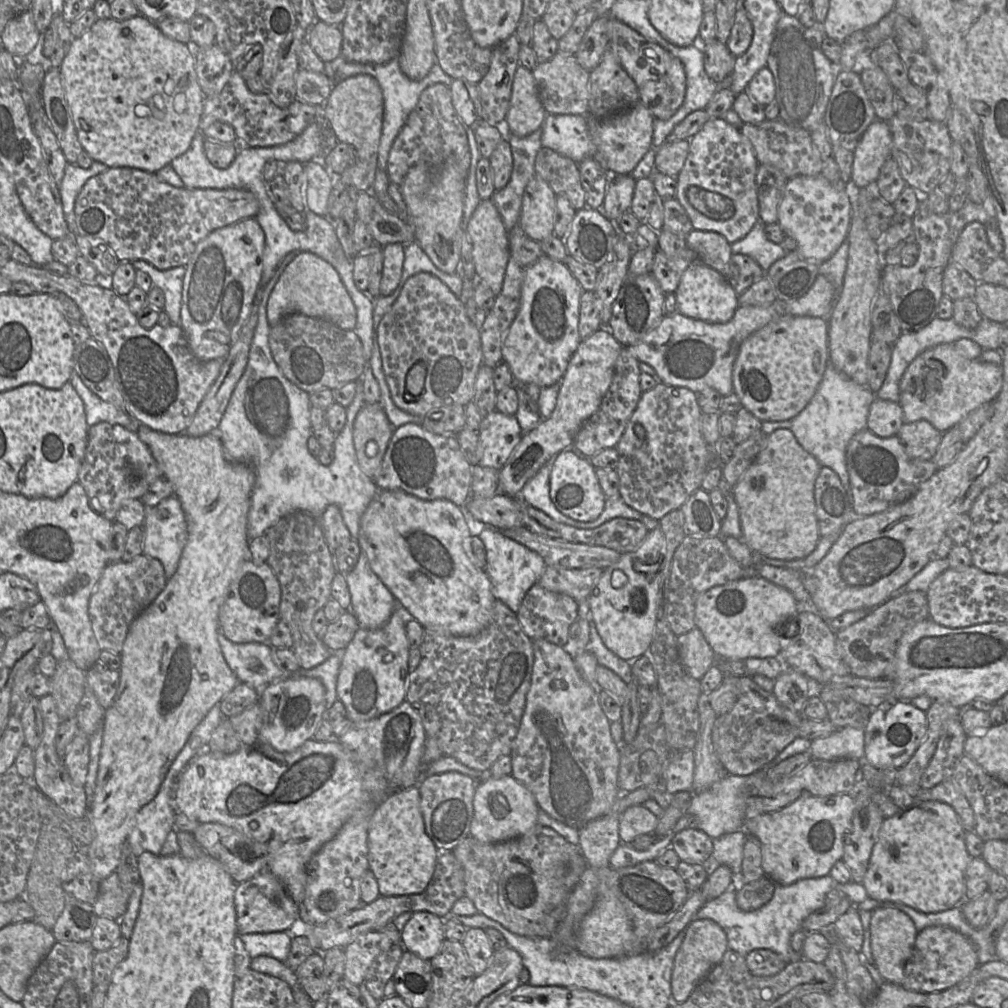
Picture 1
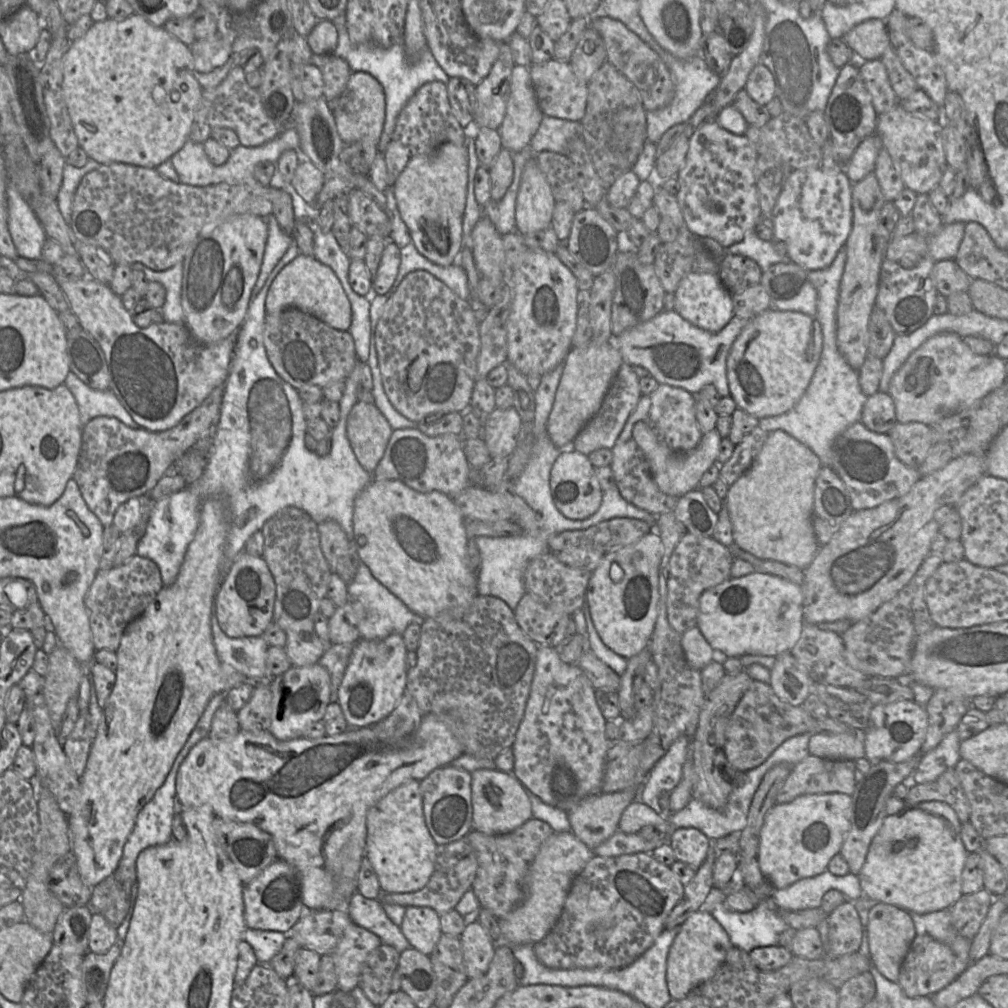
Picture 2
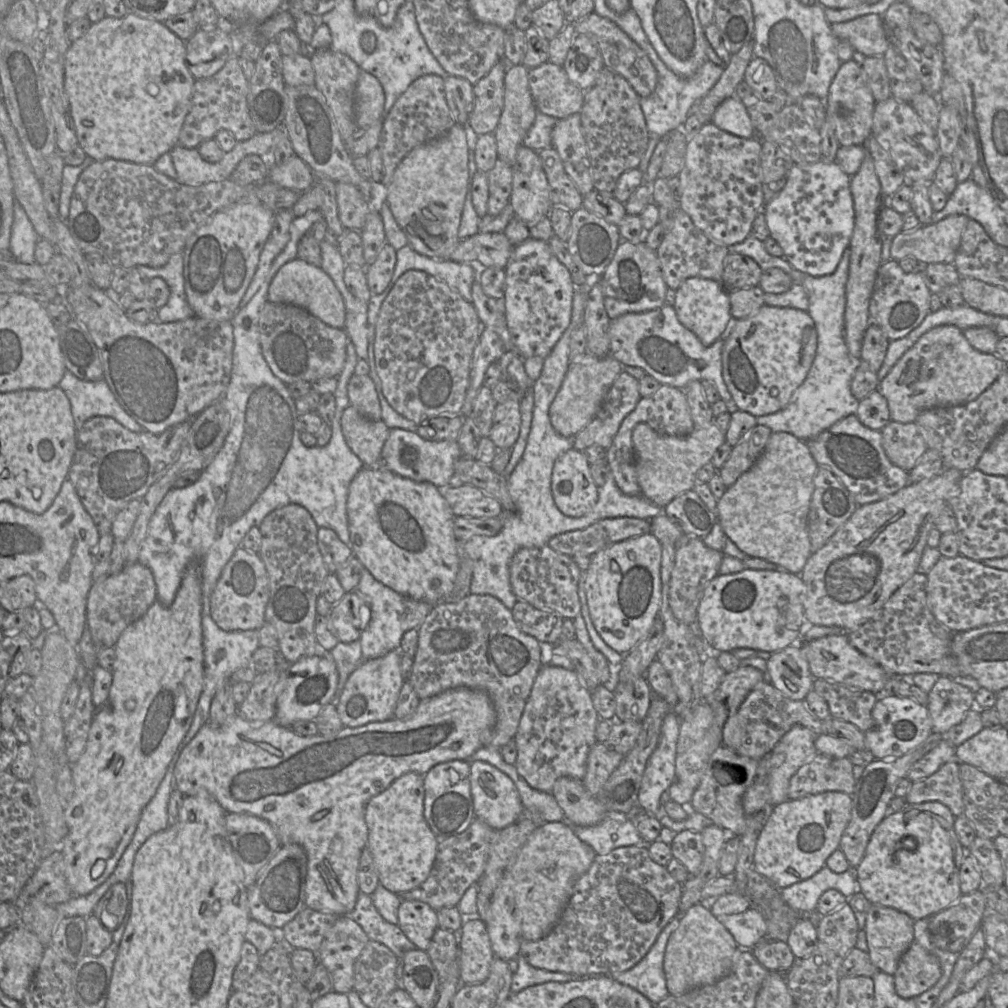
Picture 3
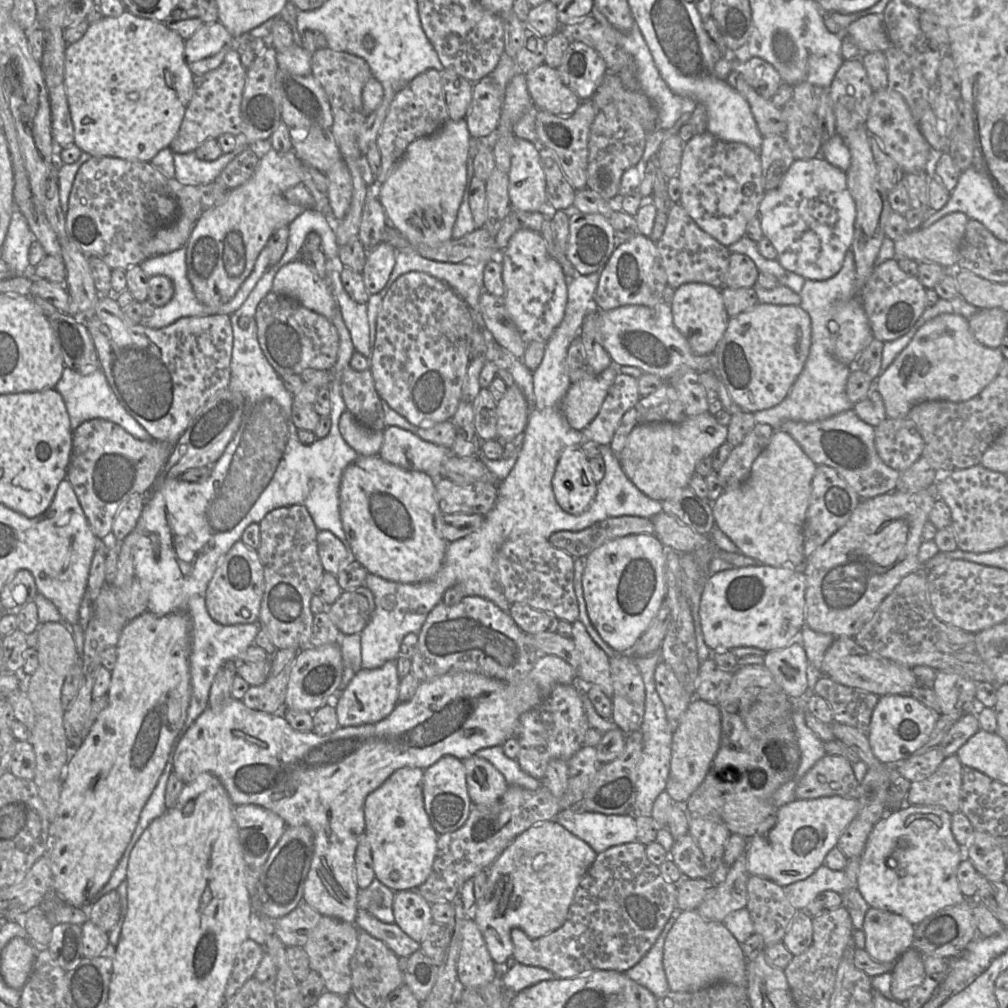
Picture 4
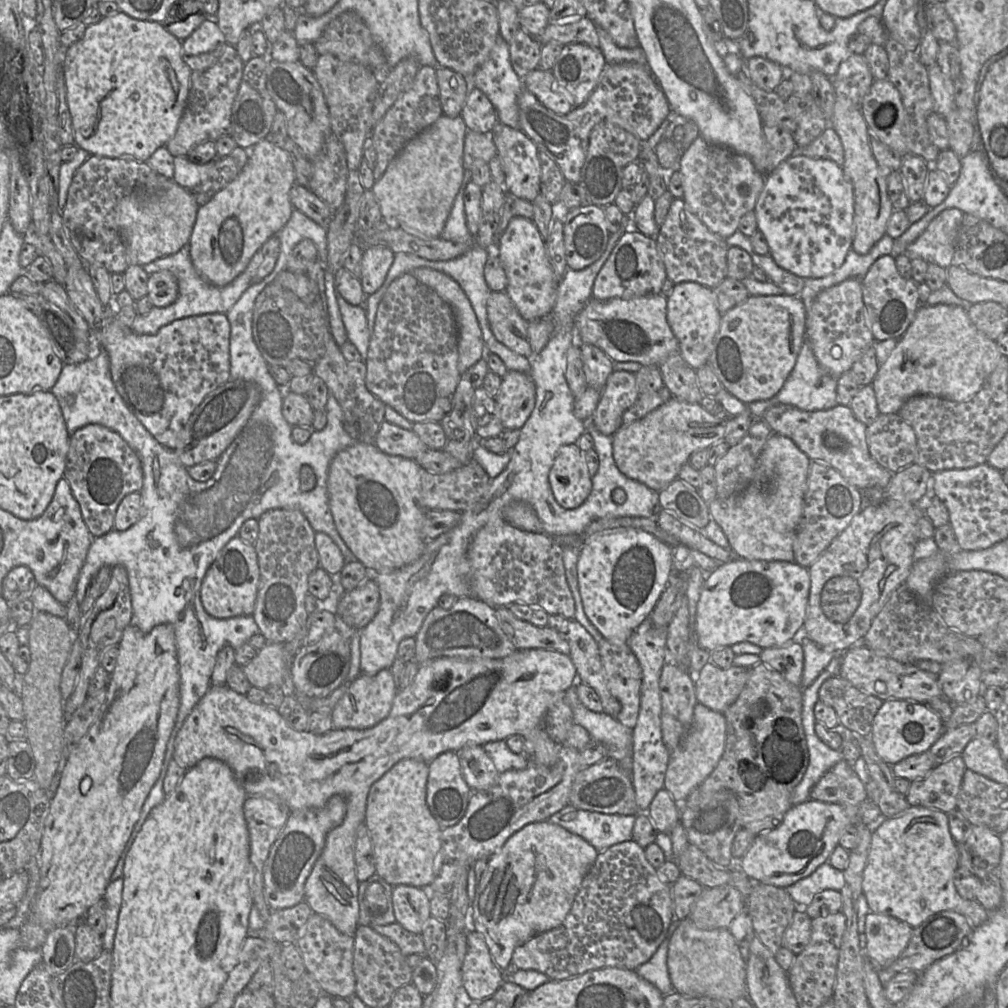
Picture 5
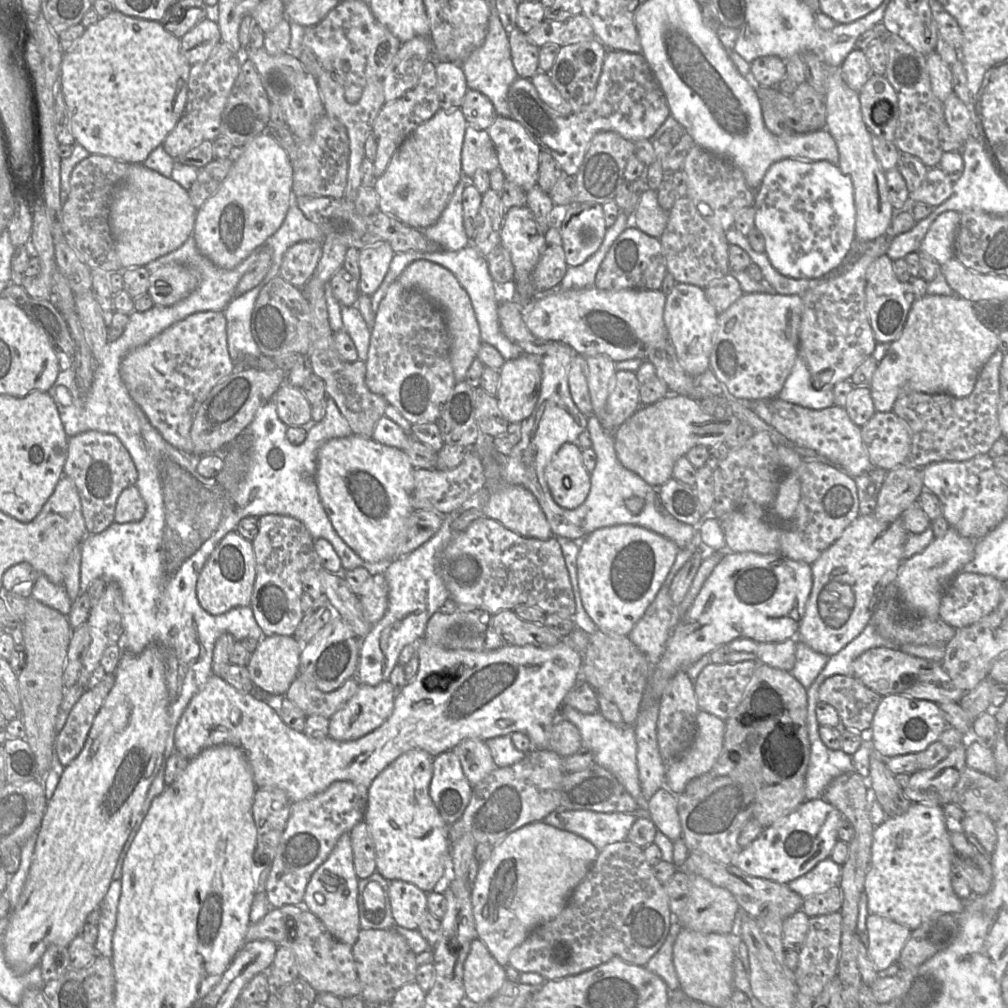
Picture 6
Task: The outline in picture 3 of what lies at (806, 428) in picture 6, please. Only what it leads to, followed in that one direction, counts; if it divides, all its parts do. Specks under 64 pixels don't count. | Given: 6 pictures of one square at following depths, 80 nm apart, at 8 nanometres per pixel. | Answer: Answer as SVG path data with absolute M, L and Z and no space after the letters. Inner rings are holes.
M851 414L806 444L819 467L830 469L861 506L893 495L910 483L909 473L888 459L881 440L880 431L864 426L856 414Z

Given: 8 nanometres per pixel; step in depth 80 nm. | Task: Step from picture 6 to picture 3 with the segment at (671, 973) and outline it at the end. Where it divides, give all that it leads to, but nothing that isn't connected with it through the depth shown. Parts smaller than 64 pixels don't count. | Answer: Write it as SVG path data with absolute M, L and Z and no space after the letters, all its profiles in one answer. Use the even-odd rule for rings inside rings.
M678 916L666 924L638 963L626 971L610 974L611 978L637 990L653 1005L663 1000L669 994L663 969L664 953L668 938L677 927Z

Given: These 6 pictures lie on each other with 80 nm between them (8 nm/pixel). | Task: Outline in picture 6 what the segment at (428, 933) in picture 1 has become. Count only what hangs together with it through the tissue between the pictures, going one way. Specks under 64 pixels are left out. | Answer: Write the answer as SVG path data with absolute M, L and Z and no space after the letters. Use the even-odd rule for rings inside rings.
M402 880L389 881L392 916L397 926L415 930L428 910L427 893Z

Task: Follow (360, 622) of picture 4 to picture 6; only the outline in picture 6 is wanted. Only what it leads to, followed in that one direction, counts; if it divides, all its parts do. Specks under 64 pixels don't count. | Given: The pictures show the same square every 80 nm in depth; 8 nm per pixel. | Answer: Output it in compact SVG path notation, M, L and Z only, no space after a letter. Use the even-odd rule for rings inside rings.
M381 572L376 573L367 582L361 595L358 595L363 615L371 625L375 625L384 617L388 608L388 591L385 576Z

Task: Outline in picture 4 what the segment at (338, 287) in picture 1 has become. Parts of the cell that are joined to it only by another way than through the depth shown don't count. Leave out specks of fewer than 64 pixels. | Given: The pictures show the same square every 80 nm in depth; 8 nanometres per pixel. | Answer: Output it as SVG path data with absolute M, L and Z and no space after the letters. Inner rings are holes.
M300 259L280 268L273 279L271 291L297 300L330 321L339 308L327 281Z

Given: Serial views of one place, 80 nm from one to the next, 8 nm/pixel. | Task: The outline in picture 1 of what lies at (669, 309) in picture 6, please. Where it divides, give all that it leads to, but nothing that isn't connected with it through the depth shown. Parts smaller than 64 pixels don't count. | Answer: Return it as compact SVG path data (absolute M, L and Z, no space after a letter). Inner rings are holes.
M697 259L684 271L675 291L677 312L695 320L722 324L734 315L738 303L738 294L726 277L712 267Z

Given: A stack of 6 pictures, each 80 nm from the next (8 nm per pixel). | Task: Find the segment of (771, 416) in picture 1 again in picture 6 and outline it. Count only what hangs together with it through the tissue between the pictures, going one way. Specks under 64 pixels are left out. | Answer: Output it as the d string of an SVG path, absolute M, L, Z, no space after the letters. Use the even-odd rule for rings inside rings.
M767 291L744 293L718 315L709 366L730 397L777 398L798 356L802 309L800 295Z

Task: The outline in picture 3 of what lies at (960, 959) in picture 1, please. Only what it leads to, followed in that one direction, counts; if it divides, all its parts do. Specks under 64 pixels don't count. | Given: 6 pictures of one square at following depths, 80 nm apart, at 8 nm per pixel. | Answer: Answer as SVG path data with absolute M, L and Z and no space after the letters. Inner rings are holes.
M913 941L901 956L893 975L897 995L915 998L933 987L942 976L938 957Z

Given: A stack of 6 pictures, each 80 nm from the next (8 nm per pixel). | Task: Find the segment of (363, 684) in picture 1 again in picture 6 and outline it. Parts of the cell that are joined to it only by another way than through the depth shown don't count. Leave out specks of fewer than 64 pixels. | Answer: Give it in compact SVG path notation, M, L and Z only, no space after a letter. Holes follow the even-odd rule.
M389 680L376 686L359 684L349 701L329 718L328 736L336 741L352 741L367 735L380 727L392 714L394 700L395 691Z

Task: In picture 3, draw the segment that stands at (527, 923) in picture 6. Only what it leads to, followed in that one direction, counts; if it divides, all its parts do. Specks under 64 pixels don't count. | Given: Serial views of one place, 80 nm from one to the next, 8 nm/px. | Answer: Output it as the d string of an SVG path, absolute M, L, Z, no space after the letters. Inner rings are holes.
M567 821L538 826L505 870L490 899L490 913L485 923L494 956L506 961L516 958L522 940L536 941L546 936L567 905L575 881L589 869L595 856L593 848L576 836Z

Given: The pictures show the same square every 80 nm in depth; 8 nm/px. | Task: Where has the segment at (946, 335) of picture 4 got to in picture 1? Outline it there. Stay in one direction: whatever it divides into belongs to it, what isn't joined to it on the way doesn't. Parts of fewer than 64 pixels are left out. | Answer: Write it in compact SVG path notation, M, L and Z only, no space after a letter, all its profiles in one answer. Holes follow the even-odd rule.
M945 343L925 350L909 364L900 380L898 403L903 410L904 424L926 420L937 430L944 433L956 426L971 411L983 403L995 400L1002 386L1002 366L982 361L980 358L976 360L968 359L961 355L952 343Z

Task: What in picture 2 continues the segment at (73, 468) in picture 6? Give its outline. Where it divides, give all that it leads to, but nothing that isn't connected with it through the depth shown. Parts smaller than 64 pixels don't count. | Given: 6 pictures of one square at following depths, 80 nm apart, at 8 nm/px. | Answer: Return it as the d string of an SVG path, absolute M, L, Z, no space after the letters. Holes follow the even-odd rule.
M222 384L180 423L165 431L131 428L115 417L99 416L82 429L82 445L73 478L88 508L104 528L113 524L117 508L131 498L146 498L157 482L170 473L173 464L206 433L216 429L220 419L225 384Z

